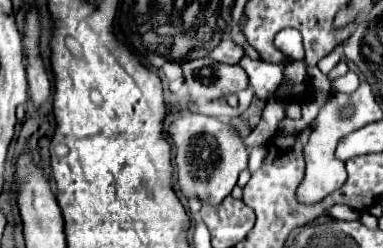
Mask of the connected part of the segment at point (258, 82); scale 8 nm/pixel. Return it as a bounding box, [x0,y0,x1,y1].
[240,57,284,99]

